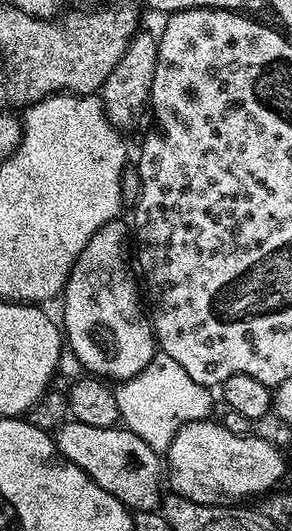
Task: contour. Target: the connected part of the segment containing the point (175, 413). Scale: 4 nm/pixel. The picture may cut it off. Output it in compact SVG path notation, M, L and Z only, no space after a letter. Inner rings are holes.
M158 353L132 379L123 380L115 388L118 409L122 416L122 423L127 430L133 431L142 441L150 445L158 453L167 452L168 446L174 441L178 429L182 429L188 423L199 419L207 419L213 413L213 392L207 387L198 385L174 357Z

